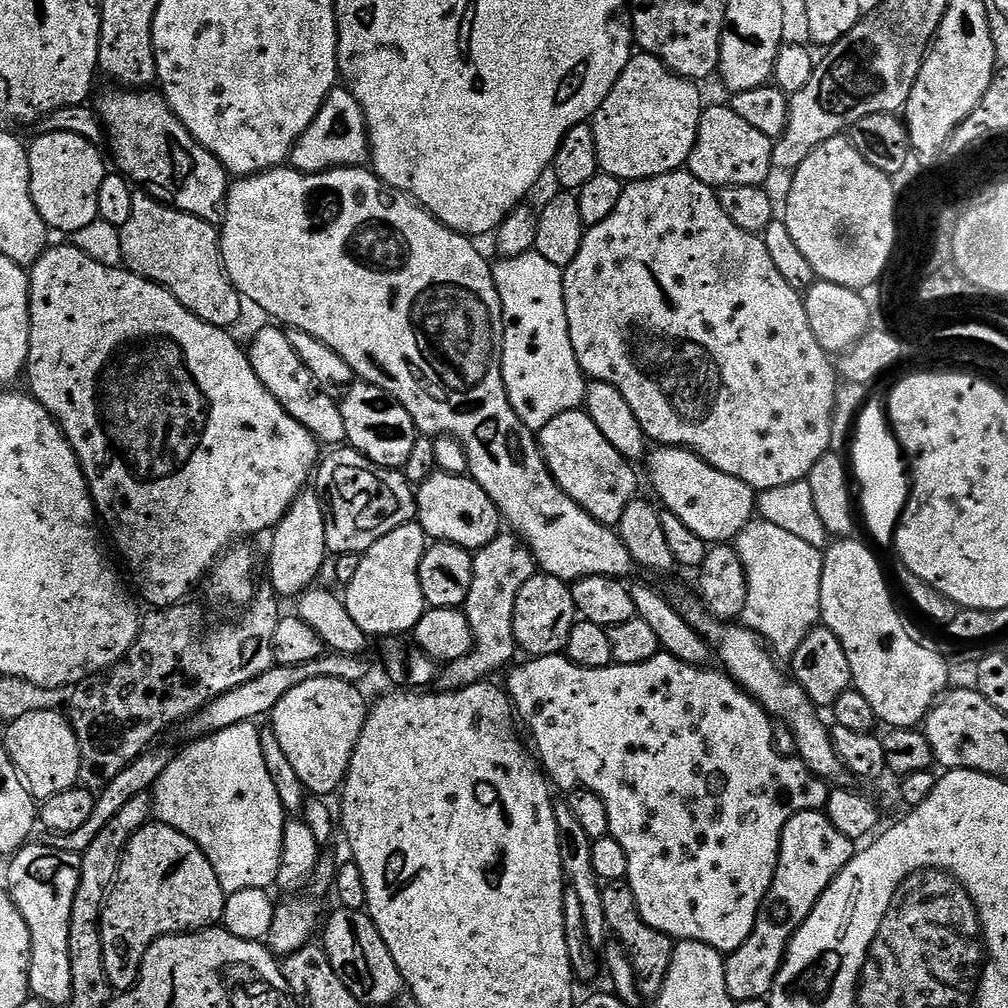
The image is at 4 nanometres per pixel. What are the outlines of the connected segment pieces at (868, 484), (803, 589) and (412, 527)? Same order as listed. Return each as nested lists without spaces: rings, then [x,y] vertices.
[[[872,400],[860,412],[860,421],[856,424],[856,437],[852,440],[852,460],[850,456],[850,472],[860,483],[860,496],[858,492],[858,508],[862,510],[864,520],[873,538],[884,548],[891,550],[893,559],[899,567],[908,568],[908,560],[904,560],[904,552],[900,552],[900,528],[904,516],[908,516],[910,507],[910,476],[906,471],[906,457],[896,441],[890,427],[890,421],[886,415],[883,403]]]
[[[759,518],[740,531],[734,547],[744,568],[744,627],[755,632],[777,657],[791,658],[806,634],[821,623],[821,549],[802,542],[802,538],[782,530],[782,526]]]
[[[409,522],[378,538],[360,556],[358,570],[343,589],[342,599],[346,610],[350,610],[350,618],[362,626],[369,638],[403,637],[424,617],[426,605],[420,585],[420,563],[429,544],[424,527],[419,522]]]

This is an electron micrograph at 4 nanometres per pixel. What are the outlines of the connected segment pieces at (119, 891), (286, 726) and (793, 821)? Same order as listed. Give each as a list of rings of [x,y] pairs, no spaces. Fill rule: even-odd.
[[[159,822],[139,828],[120,859],[120,872],[100,919],[104,959],[113,985],[129,983],[127,972],[139,969],[154,940],[219,925],[225,899],[214,866],[186,834]]]
[[[314,678],[310,682],[302,682],[302,686],[294,686],[294,690],[290,690],[290,694],[286,694],[286,698],[282,698],[282,702],[278,702],[270,714],[270,730],[278,738],[286,758],[290,758],[290,766],[294,766],[298,778],[313,797],[330,797],[332,791],[335,793],[343,785],[348,774],[354,746],[358,746],[362,726],[370,711],[369,701],[364,701],[360,690],[357,685],[338,678]]]
[[[823,811],[799,812],[786,822],[780,839],[774,882],[770,882],[770,890],[758,910],[754,930],[736,952],[727,953],[724,962],[726,990],[733,1000],[762,1000],[771,993],[792,935],[806,922],[818,898],[822,898],[824,891],[857,851],[854,841],[833,826]]]

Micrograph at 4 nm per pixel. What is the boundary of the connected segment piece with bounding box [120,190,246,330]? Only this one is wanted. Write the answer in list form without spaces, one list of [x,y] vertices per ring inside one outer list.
[[[136,190],[132,193],[130,218],[120,229],[120,241],[129,272],[161,284],[184,309],[202,318],[202,322],[235,329],[246,304],[224,269],[215,223],[180,212],[155,200],[147,191]]]

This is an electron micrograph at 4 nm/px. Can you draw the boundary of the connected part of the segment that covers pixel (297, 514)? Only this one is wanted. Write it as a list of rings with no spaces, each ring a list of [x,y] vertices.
[[[308,488],[290,506],[290,510],[276,525],[272,536],[272,549],[268,552],[268,576],[270,587],[277,597],[299,597],[317,583],[322,562],[330,553],[326,542],[326,522],[324,521],[324,502],[315,489]]]

